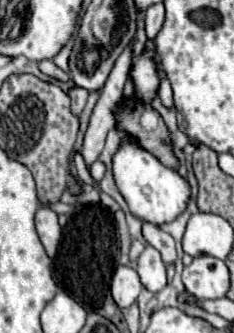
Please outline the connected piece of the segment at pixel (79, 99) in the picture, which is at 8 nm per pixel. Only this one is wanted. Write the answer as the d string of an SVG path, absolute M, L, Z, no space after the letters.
M72 87L72 89L68 91L68 95L70 95L70 99L72 99L72 111L74 111L74 115L80 115L82 109L84 109L84 105L86 105L88 91L82 89L82 87Z

